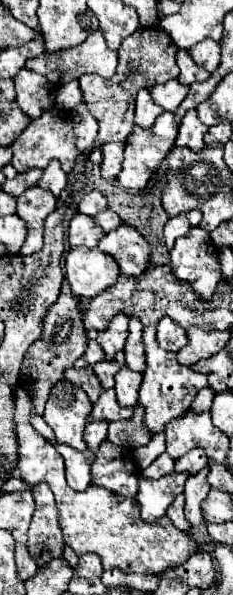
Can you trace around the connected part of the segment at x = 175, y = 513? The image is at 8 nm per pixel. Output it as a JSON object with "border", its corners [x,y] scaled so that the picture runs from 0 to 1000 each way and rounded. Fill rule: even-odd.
{"border":[[[768,830],[751,840],[742,840],[742,847],[725,850],[725,857],[717,857],[717,867],[734,871],[734,877],[768,887],[768,891],[820,891],[820,881],[794,874],[794,867],[785,867],[785,847],[794,847],[794,834],[785,830]]]}

